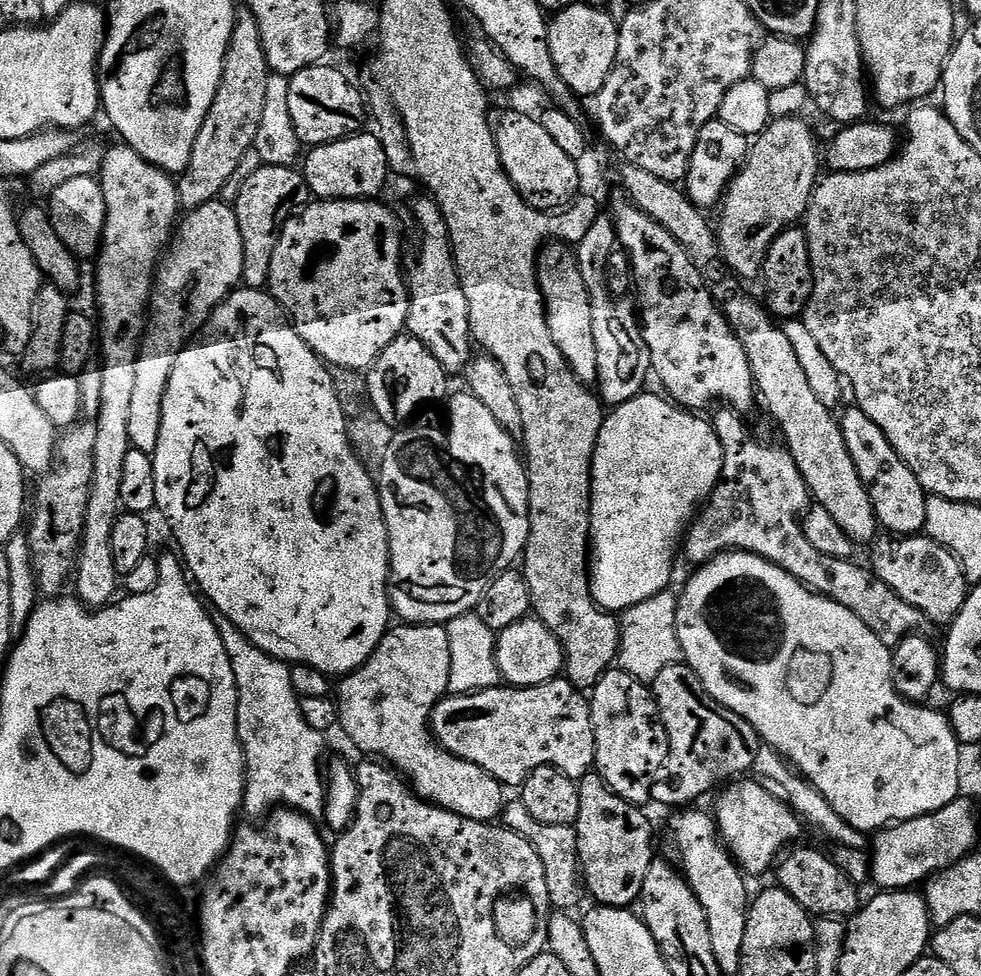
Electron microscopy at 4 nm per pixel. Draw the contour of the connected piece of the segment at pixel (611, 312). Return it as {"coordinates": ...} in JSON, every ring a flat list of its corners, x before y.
{"coordinates":[[601,214,598,219,596,219,590,226,590,230,586,230,586,238,582,238,575,245,574,251,576,254,576,262,578,265,578,274,586,282,586,290,588,291,588,302,592,309,592,321,594,322,594,347,598,350,598,378,596,379,596,384,598,385,598,395,605,405,615,406,617,404,625,404,633,400,635,396,641,395,645,391,648,376,650,380,650,373,652,372,652,359,650,358,650,350,646,346,644,341,644,335,640,333,640,326,638,323,638,312,634,307,633,301,632,304,628,300,619,300,618,297,612,296,612,292,608,289,608,276,604,273,604,267,608,264,608,259,612,256,612,251,617,251,618,248,618,237,616,234,616,221,611,215]]}

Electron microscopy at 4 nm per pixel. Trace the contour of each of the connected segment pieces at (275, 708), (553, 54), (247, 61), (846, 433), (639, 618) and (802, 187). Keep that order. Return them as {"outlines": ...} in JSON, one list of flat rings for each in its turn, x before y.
{"outlines":[[[217,615,216,629,222,638,222,646,226,646,226,654,230,658,230,666,234,670,236,689,238,690,238,738,244,751,244,802,245,813,264,818,276,807,295,808,306,816,320,818,324,815,327,804,326,768,320,763,324,760,325,733,308,726,300,709,301,697,292,685,292,668,282,660,276,660,270,654,258,650,230,618]],[[574,2,551,17,548,25,550,58,554,58,554,66,569,93,595,98,602,86,606,86,606,78,610,78,610,70,618,58,620,33,617,17,610,13,602,8,591,8,586,2]],[[249,10,237,11,218,94,214,94,210,114,206,114,206,122,202,122,198,138,194,138,192,157,176,186,181,209,191,210,217,199,221,195,220,191,232,179,237,179,236,171,247,158,248,152,250,156,253,151,258,125,262,123,269,75,259,24]],[[849,406,844,413,839,413,838,419,842,438,850,450,850,458,854,458,854,466,858,468,858,478,862,478,862,482,868,486,870,502,881,529,896,538,921,535,926,526,926,502,929,495,918,478,914,478,914,470,910,470,910,466,898,458,886,434,878,430,878,425,862,409]],[[671,591,659,592,654,598,628,608,619,617,620,650,618,664,635,680,651,682,666,670,666,666,681,663,682,653,676,629,677,597]],[[804,118,772,120,755,137,748,159,728,185,718,208,720,250,735,275,757,275,763,269,768,247,787,228,799,225,807,217,808,203,821,176,822,152,816,149,816,140]]]}

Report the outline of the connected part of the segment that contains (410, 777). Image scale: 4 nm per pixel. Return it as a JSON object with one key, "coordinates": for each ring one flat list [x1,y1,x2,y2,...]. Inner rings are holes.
{"coordinates":[[408,624,400,627,404,628,393,627,388,631,371,658,361,668,349,672,339,681,339,727,344,728,345,734,352,739,352,744,358,751,369,752,372,755,369,757,387,762,403,774,412,791,428,803,450,810,462,818,495,821,503,813,506,803,505,785,486,774,482,766,474,766,474,762,466,762,444,748,430,727,436,704,449,695,452,655,447,627,439,624]]}

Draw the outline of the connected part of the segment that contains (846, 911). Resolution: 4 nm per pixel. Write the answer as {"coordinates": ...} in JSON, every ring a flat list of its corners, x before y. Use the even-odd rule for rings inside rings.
{"coordinates":[[793,847,775,865,775,883,779,887,785,888,790,894,790,898,794,898,794,902,798,902,798,906,805,908,814,918,851,918,855,916,862,907,861,889,854,882,850,882,850,878,846,878,846,874,842,874,840,867,832,861,831,855,823,856,816,848,800,847]]}

